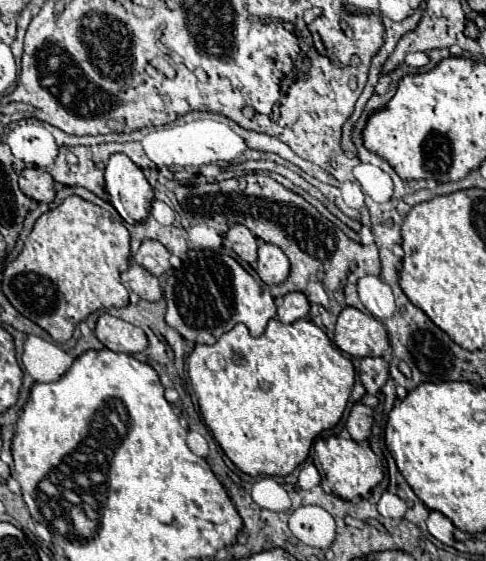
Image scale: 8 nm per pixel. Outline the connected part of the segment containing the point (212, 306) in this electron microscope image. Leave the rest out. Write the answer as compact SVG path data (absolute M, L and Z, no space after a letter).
M188 251L184 267L168 277L164 299L166 323L194 345L212 345L236 323L244 323L252 337L260 337L266 323L276 317L276 305L270 291L244 271L236 259L216 251Z

